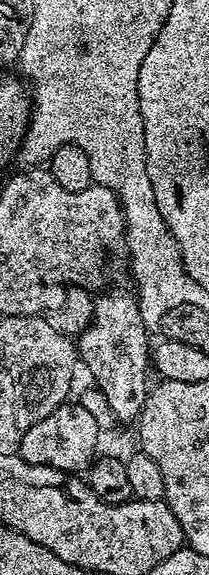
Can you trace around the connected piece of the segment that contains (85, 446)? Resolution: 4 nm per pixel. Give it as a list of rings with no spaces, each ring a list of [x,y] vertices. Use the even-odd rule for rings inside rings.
[[[67,400],[48,416],[44,416],[44,420],[32,424],[28,432],[24,432],[24,436],[16,444],[16,452],[24,460],[28,460],[28,464],[44,464],[57,470],[82,472],[99,453],[98,437],[100,431],[92,415],[79,406],[77,401]]]

